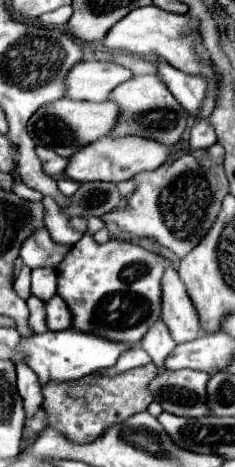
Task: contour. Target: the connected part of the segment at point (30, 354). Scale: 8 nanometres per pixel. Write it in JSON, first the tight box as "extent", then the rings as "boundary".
{"extent":[19,329,133,385],"boundary":[[[63,329],[63,331],[47,331],[43,335],[23,337],[19,349],[27,355],[27,363],[39,375],[41,385],[45,385],[49,379],[71,381],[101,369],[109,369],[111,365],[117,363],[119,355],[131,347],[133,345],[111,341],[105,337],[95,337],[95,333],[83,333],[79,329]]]}

